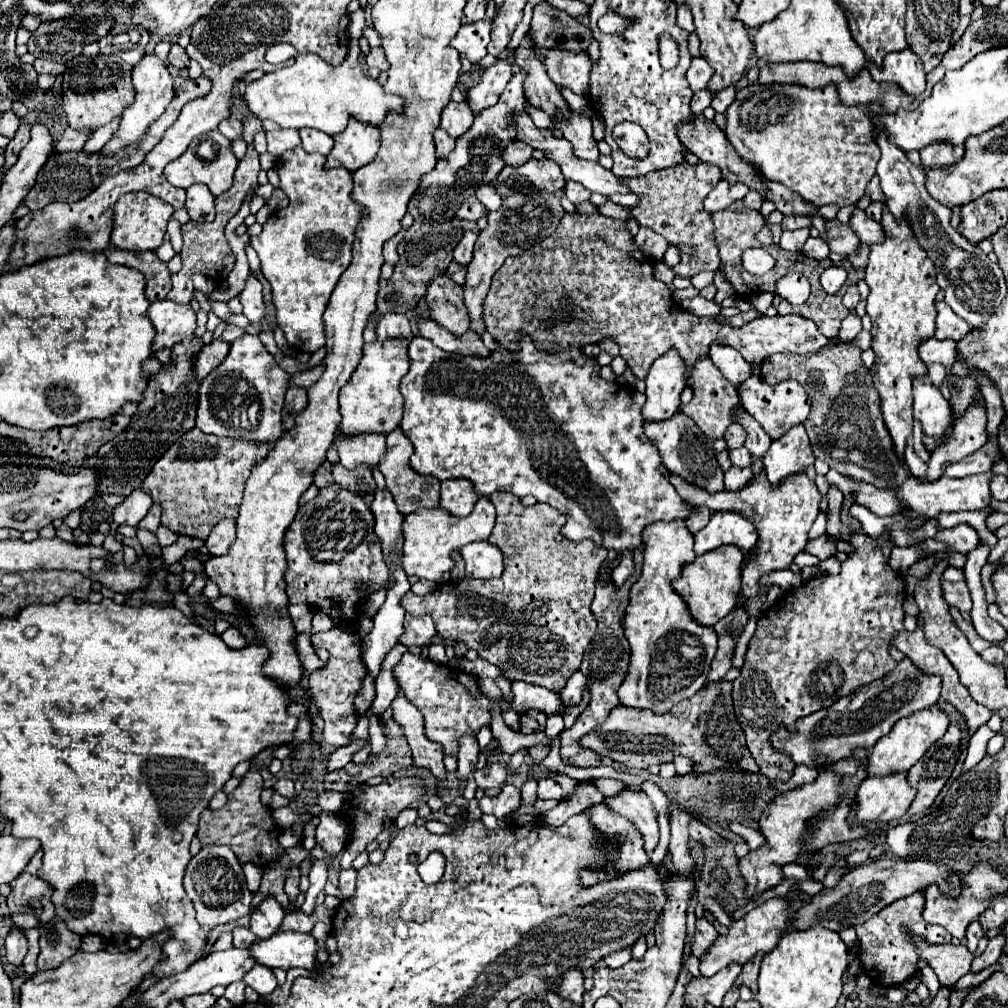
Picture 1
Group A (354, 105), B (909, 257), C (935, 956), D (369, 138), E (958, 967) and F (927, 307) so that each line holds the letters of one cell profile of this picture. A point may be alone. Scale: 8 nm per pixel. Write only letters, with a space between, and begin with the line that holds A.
A
B F
C E
D

